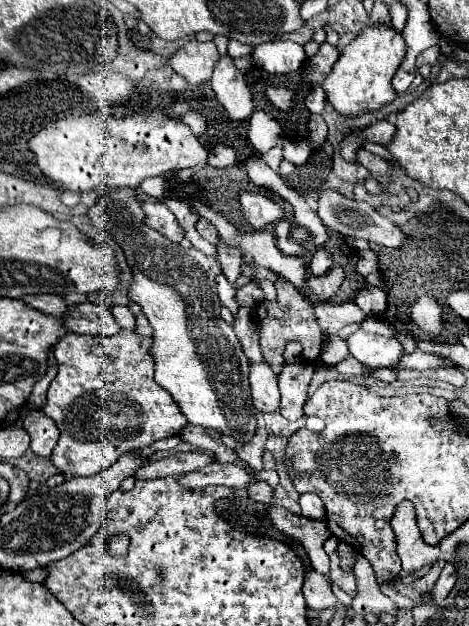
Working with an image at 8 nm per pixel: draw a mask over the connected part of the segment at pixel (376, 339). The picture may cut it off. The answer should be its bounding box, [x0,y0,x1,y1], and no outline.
[347,330,405,368]

